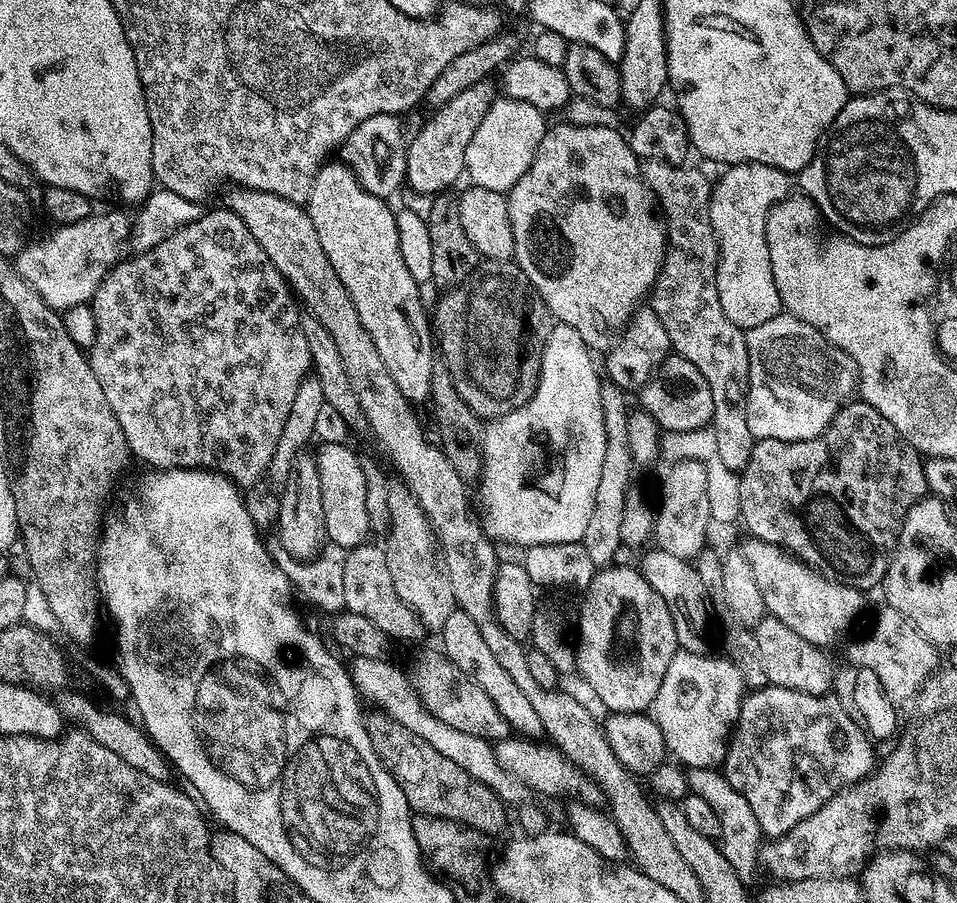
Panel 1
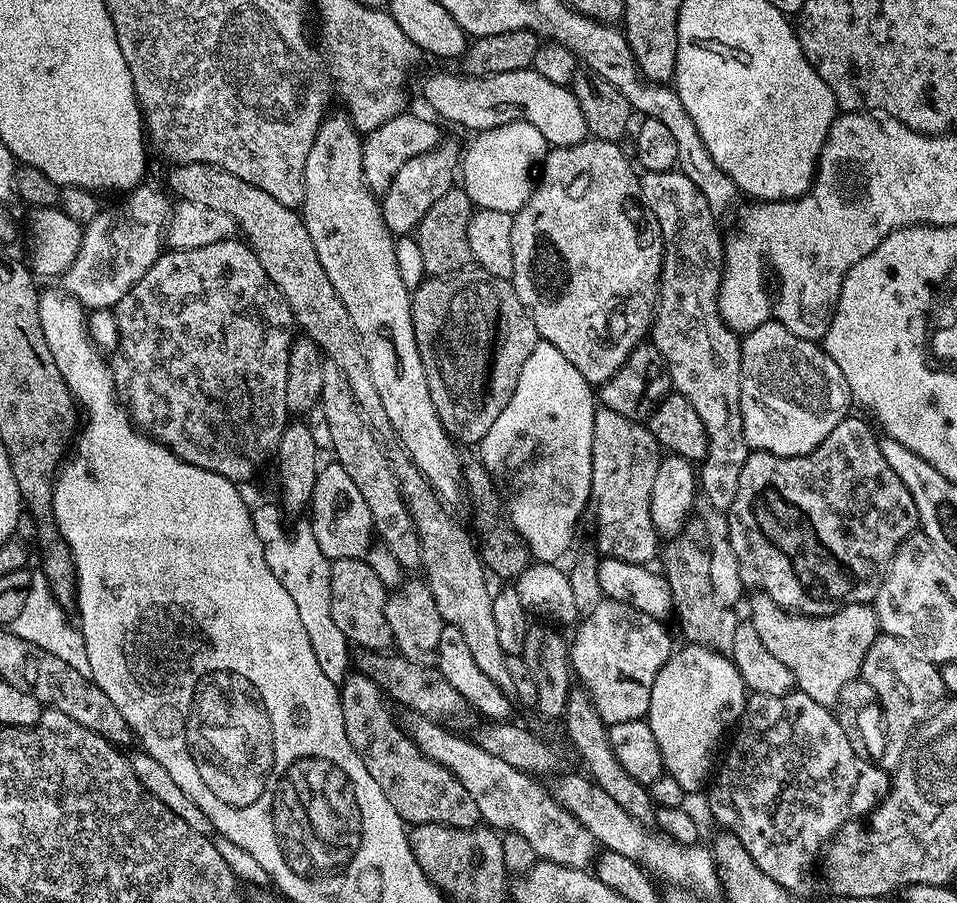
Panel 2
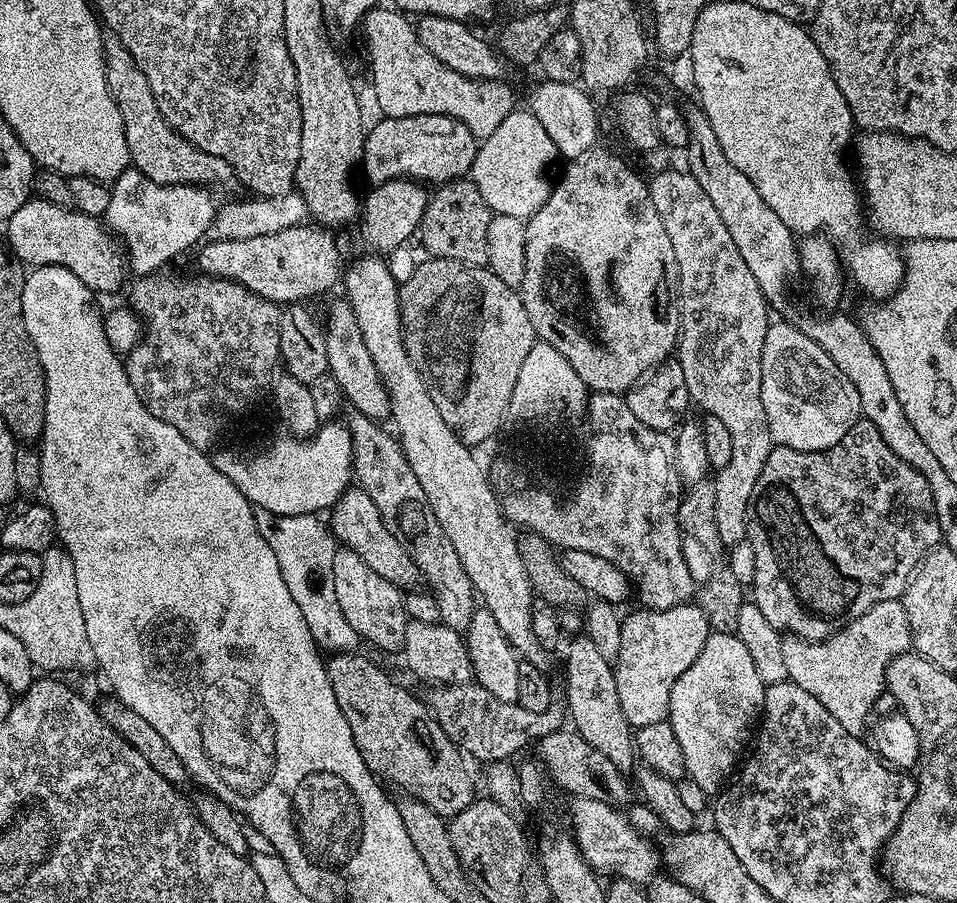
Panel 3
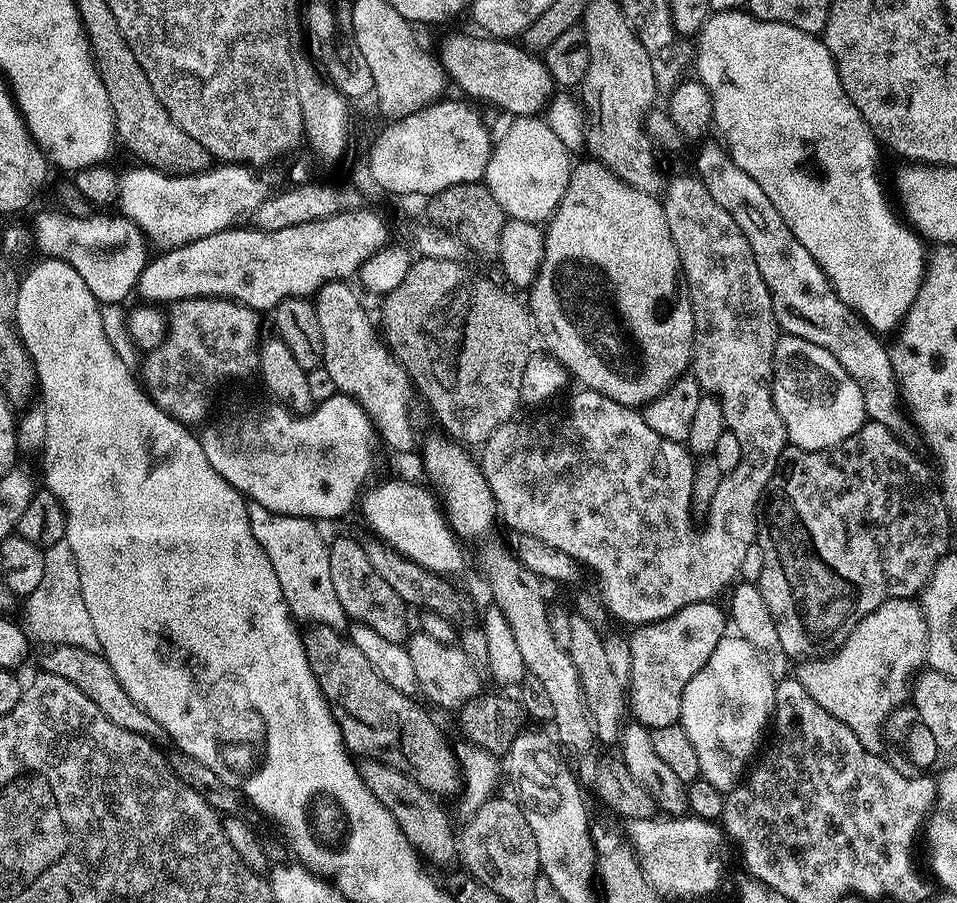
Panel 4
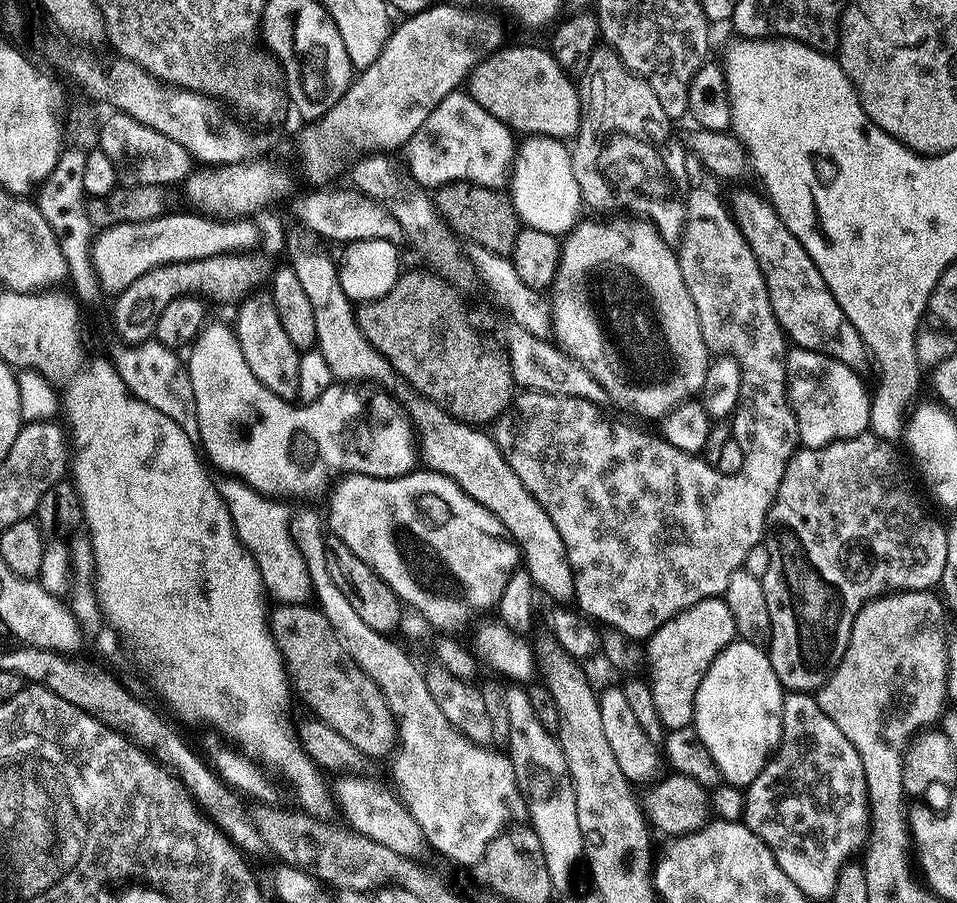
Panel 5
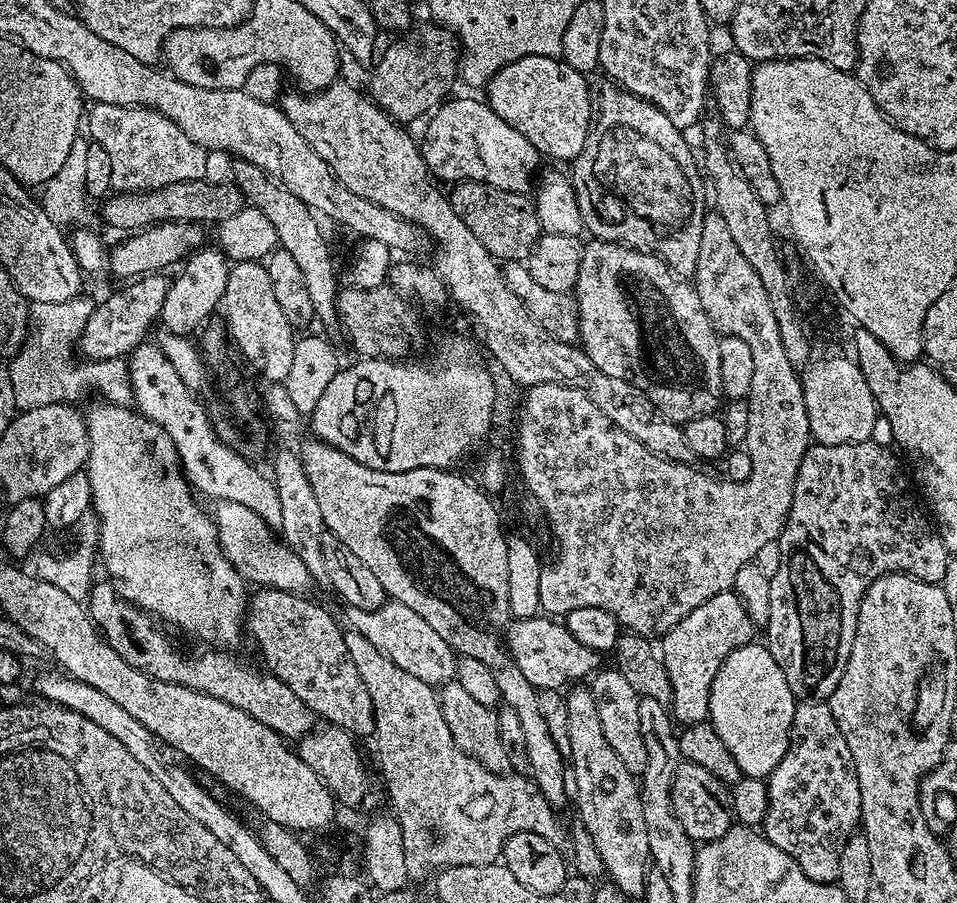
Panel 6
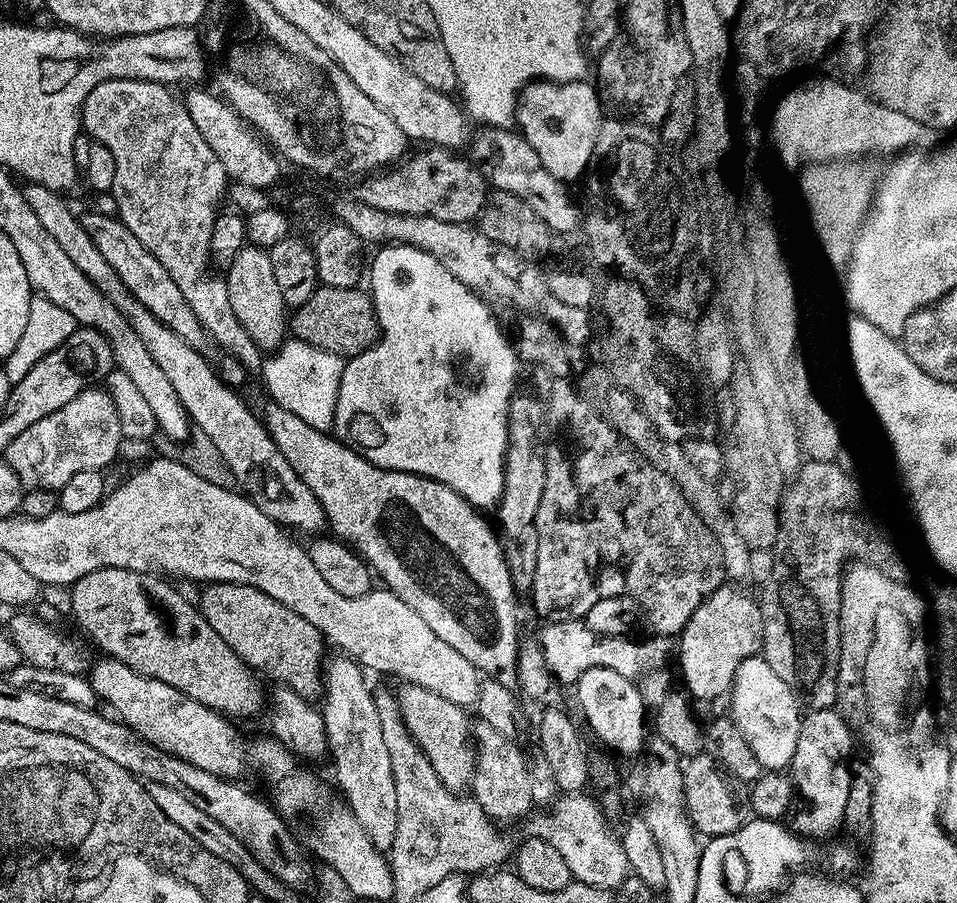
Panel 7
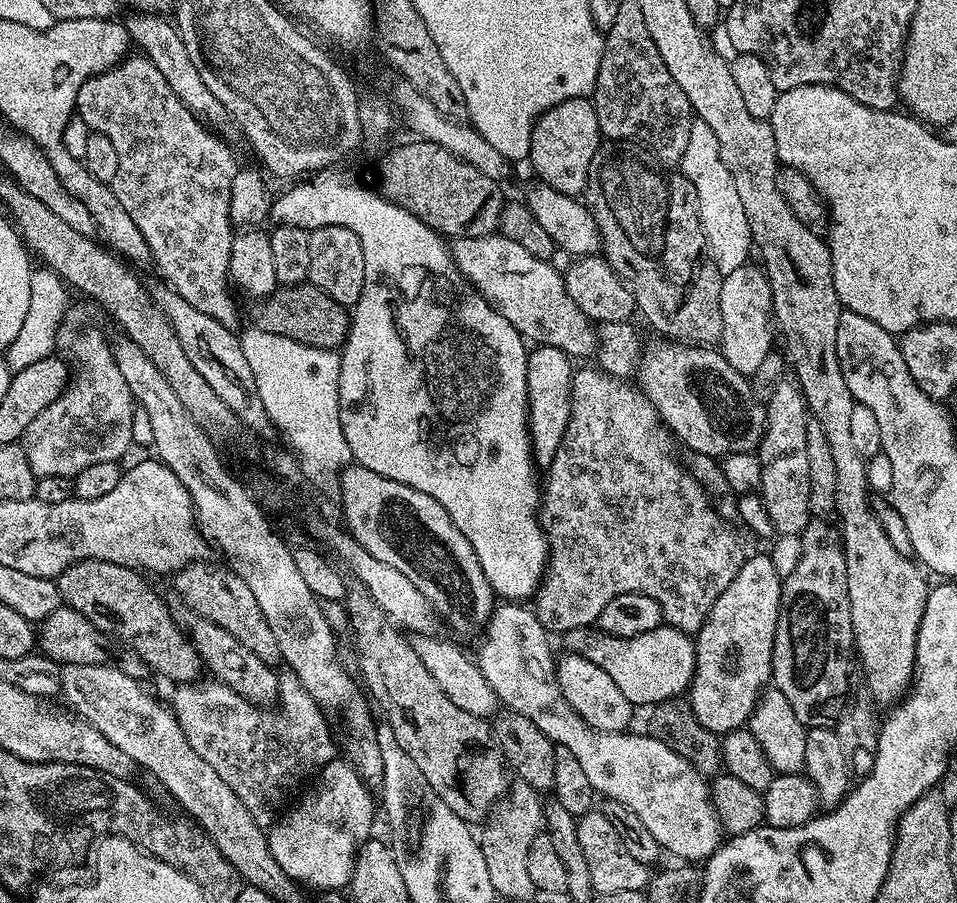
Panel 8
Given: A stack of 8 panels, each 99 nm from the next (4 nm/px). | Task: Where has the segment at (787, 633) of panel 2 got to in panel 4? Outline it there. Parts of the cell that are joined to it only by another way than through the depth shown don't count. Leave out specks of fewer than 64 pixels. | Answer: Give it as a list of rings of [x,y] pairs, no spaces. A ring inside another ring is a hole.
[[[915,599],[887,600],[870,614],[866,614],[850,630],[844,644],[832,655],[822,660],[812,660],[799,665],[798,679],[802,686],[806,686],[806,694],[826,710],[826,714],[834,714],[838,722],[850,726],[854,730],[854,738],[862,742],[868,752],[883,753],[886,748],[885,724],[892,713],[903,709],[910,700],[910,685],[917,679],[918,673],[925,667],[928,655],[926,646],[926,618]]]

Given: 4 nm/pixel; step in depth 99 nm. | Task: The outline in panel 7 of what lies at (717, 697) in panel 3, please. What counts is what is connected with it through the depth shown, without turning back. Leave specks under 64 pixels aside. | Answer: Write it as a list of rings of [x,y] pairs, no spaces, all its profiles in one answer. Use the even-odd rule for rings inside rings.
[[[757,654],[746,658],[746,662],[742,662],[732,675],[730,700],[731,696],[731,722],[738,734],[742,734],[746,746],[750,746],[750,754],[754,754],[761,769],[770,772],[787,769],[794,758],[794,746],[798,746],[802,707],[797,693],[786,686],[778,674],[774,674],[770,662],[766,662],[763,655]]]

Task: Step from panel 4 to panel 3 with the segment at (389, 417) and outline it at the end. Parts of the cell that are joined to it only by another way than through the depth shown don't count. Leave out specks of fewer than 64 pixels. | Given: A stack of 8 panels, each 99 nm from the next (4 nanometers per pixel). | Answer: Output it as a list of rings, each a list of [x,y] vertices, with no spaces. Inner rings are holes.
[[[339,298],[328,308],[328,320],[324,324],[326,338],[326,358],[329,373],[338,382],[345,401],[352,402],[351,407],[366,418],[384,422],[390,416],[388,391],[374,366],[374,358],[370,358],[370,350],[366,350],[366,342],[362,342],[362,330],[358,330],[358,318],[354,318],[354,310],[347,299]]]

